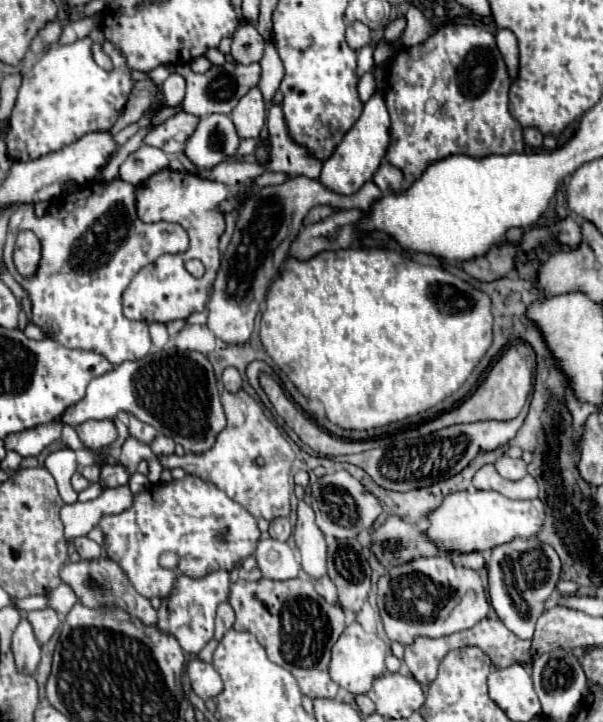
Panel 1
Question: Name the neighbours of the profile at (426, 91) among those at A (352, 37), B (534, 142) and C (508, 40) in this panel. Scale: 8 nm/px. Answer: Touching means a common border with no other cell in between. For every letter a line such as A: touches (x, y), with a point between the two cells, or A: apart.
A: apart
B: touches (523, 139)
C: touches (501, 55)

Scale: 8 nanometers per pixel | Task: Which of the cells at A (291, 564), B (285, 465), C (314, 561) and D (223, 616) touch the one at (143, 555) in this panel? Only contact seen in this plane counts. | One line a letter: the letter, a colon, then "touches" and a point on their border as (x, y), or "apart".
A: touches (256, 546)
B: touches (225, 493)
C: apart
D: apart

